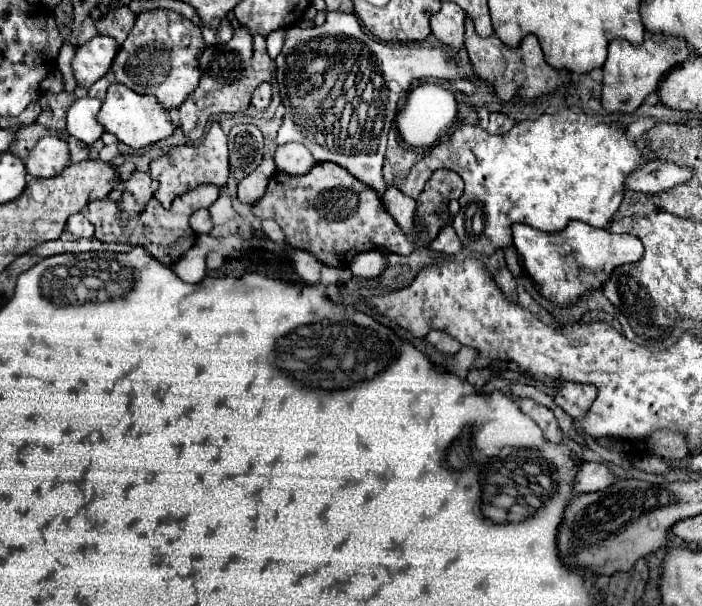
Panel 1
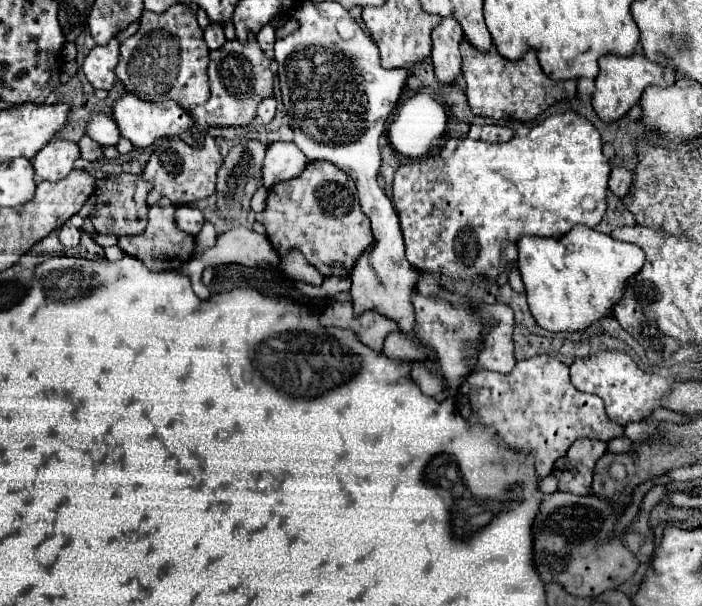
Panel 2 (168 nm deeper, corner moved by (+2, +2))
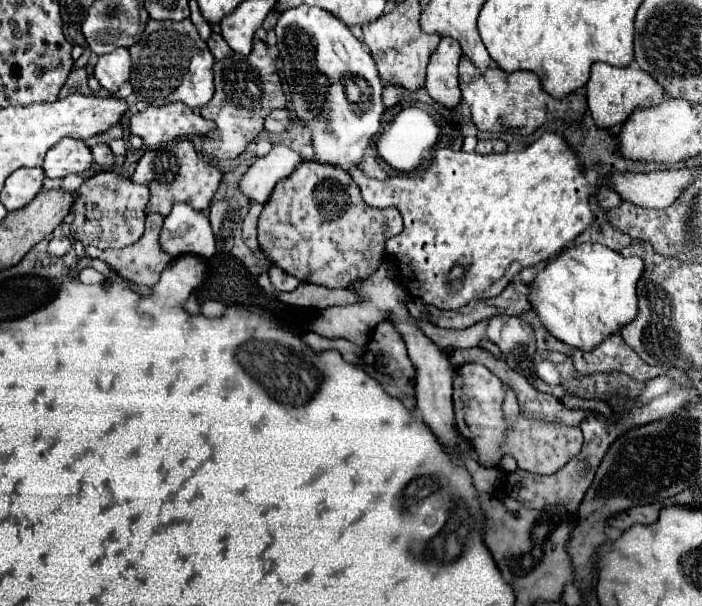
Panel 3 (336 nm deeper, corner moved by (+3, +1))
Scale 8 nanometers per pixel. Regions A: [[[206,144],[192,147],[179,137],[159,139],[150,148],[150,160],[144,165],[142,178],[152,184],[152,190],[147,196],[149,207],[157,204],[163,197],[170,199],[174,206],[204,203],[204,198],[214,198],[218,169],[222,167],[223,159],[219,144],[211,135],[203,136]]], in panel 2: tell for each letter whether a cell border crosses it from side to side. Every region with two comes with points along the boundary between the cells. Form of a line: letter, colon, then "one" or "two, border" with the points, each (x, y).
A: one

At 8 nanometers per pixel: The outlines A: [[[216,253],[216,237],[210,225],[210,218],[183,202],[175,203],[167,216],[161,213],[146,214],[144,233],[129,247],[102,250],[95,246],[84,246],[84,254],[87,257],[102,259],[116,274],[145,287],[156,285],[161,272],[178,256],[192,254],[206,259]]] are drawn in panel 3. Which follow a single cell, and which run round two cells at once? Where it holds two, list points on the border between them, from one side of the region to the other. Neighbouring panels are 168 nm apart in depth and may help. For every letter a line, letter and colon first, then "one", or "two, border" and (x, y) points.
A: two, border (165, 216), (158, 240), (160, 245), (175, 257)

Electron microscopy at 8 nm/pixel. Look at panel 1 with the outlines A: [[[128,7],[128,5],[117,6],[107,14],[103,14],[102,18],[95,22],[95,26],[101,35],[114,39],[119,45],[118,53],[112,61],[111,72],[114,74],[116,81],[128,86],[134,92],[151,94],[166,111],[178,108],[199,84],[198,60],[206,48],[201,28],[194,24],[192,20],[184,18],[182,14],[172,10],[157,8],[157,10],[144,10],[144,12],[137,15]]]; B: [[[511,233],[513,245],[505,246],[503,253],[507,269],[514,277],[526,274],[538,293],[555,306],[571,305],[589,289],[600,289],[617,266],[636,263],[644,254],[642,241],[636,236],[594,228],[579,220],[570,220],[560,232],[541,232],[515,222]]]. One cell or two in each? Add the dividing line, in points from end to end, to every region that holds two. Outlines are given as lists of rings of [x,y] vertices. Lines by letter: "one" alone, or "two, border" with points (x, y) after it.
A: two, border (136, 14), (125, 40), (119, 45)
B: two, border (513, 244), (518, 259), (524, 273)

